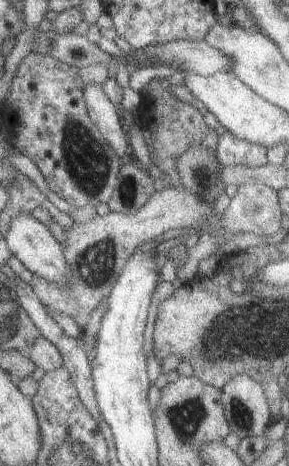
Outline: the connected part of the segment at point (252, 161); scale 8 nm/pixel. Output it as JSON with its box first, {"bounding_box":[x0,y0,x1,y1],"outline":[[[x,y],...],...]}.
{"bounding_box":[214,133,266,167],"outline":[[[222,133],[216,139],[216,147],[214,147],[214,155],[216,161],[222,167],[232,167],[232,165],[244,165],[244,167],[262,167],[266,165],[266,147],[250,143],[250,141],[242,141],[238,137],[234,137],[232,133]]]}

